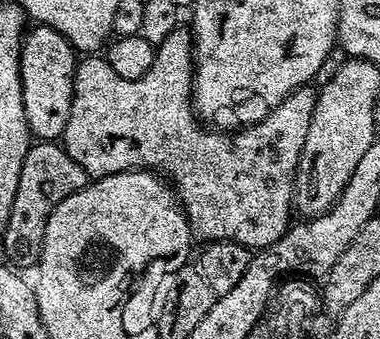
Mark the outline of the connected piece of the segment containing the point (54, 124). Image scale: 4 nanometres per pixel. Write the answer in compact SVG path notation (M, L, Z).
M34 25L27 30L22 41L20 81L24 97L24 117L35 140L61 140L68 125L68 113L72 113L75 66L76 52L73 45L60 33L56 33L56 29Z

